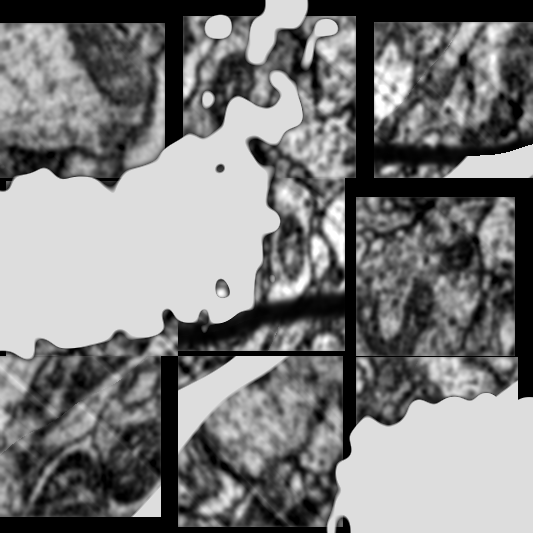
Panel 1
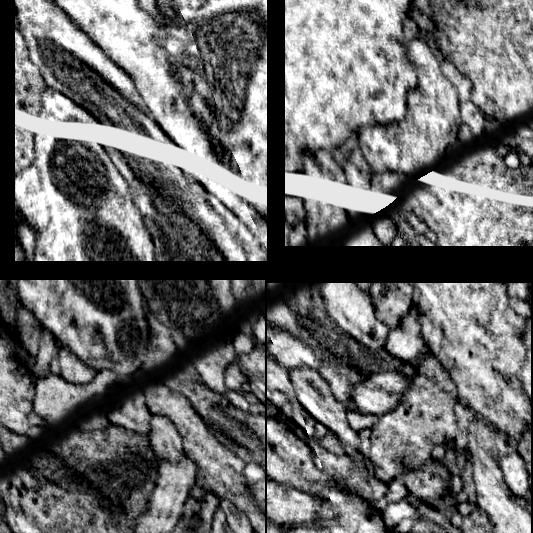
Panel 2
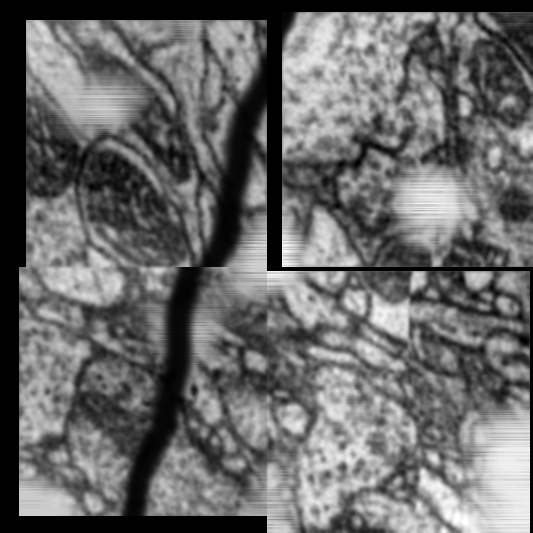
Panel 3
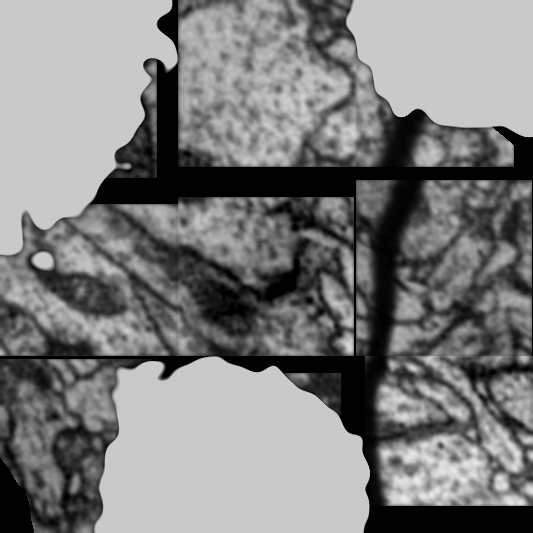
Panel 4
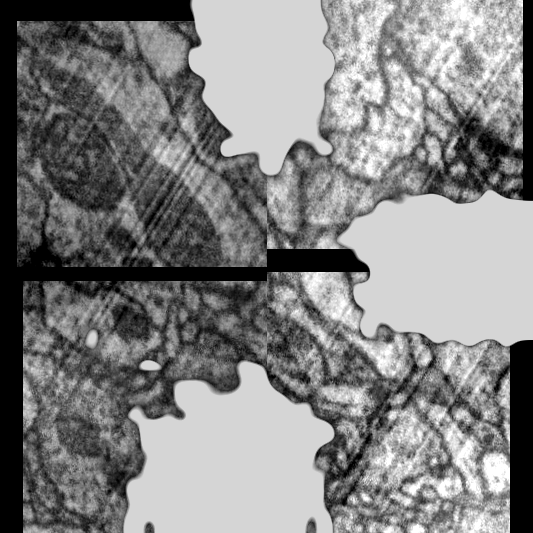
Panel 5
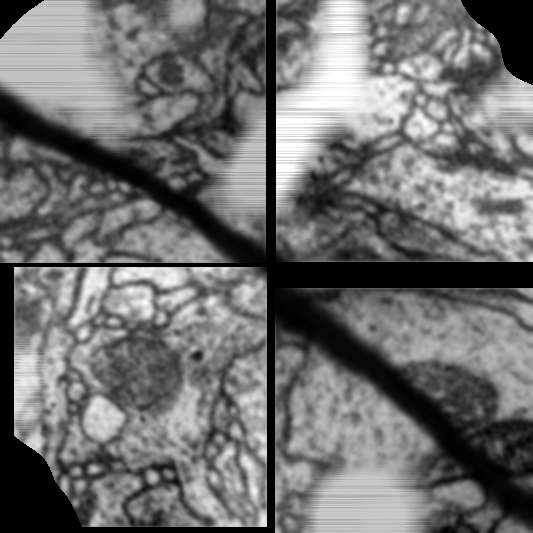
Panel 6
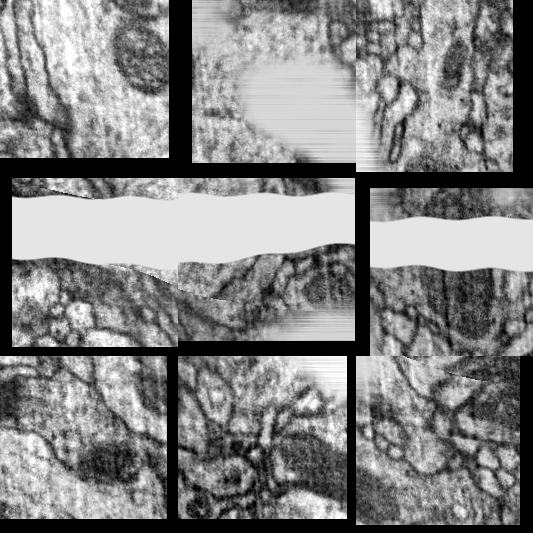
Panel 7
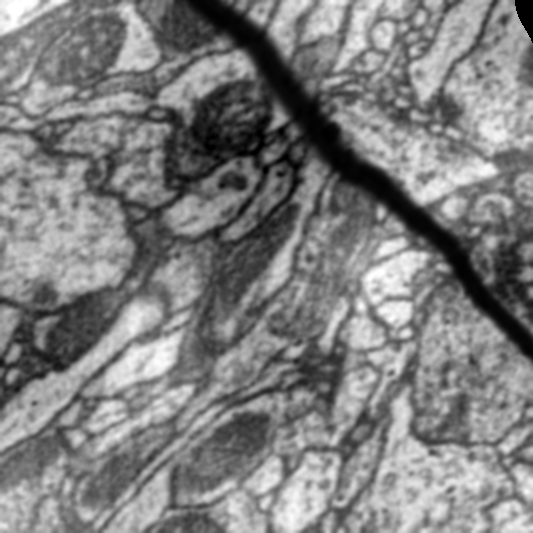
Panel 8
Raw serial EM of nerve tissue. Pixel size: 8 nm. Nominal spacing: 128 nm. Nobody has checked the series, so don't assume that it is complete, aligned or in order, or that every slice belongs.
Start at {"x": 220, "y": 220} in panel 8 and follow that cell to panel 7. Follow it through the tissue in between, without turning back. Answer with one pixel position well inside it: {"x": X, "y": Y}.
{"x": 423, "y": 374}

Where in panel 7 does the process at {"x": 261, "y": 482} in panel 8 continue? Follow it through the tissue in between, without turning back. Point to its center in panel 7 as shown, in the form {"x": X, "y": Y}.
{"x": 80, "y": 312}

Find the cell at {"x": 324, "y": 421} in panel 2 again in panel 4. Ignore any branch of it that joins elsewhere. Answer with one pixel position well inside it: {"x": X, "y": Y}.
{"x": 430, "y": 388}

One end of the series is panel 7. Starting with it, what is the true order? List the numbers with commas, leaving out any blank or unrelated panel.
7, 6, 4, 2, 5, 1, 3, 8

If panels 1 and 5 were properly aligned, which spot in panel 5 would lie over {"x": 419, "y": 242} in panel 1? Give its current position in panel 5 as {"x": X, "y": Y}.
{"x": 117, "y": 395}

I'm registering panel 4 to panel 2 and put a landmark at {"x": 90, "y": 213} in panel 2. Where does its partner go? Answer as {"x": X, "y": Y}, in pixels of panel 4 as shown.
{"x": 79, "y": 276}

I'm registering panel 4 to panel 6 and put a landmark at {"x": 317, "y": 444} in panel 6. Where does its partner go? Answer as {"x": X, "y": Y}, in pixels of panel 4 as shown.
{"x": 306, "y": 76}

